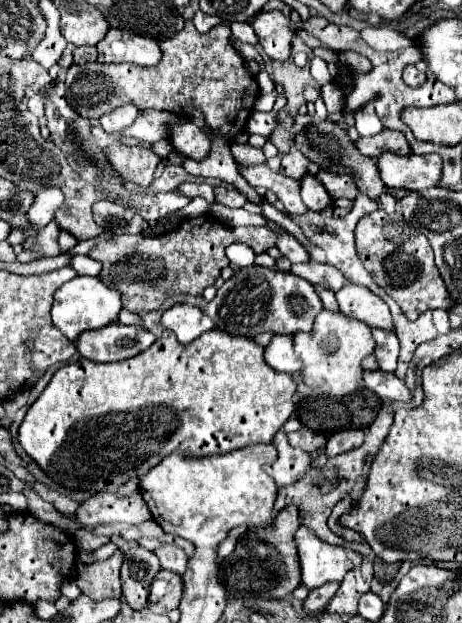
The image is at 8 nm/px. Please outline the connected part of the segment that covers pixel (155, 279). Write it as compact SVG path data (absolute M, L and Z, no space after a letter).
M186 217L180 221L180 225L168 233L162 233L158 237L144 237L142 233L138 235L120 235L112 241L106 243L98 243L88 255L102 263L102 271L100 271L100 279L106 287L120 291L122 295L122 307L132 311L132 313L148 313L154 309L160 309L160 305L172 297L174 293L190 293L190 295L200 295L208 285L212 285L216 281L216 277L220 275L220 269L228 265L228 257L224 253L224 249L230 243L246 243L250 245L256 253L264 253L268 247L274 247L274 231L270 231L268 227L226 227L216 219L210 217Z

